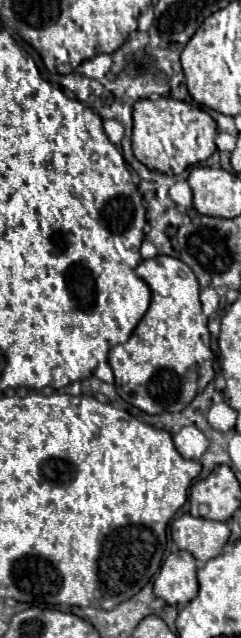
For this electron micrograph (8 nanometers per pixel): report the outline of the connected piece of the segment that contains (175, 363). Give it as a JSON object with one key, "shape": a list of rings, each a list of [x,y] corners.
{"shape":[[[173,256],[141,260],[141,264],[135,268],[135,274],[151,288],[151,306],[141,318],[133,336],[123,346],[113,346],[109,352],[117,394],[147,414],[181,412],[213,380],[213,352],[209,348],[207,316],[201,312],[199,284],[191,268]]]}

